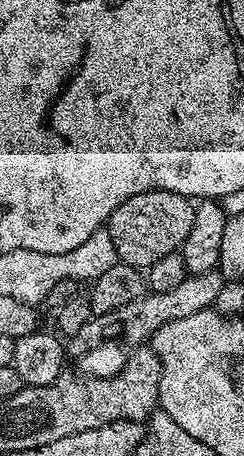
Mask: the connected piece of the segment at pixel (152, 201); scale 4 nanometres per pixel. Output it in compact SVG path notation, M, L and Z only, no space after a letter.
M148 190L139 196L121 199L119 208L111 212L107 229L111 236L111 244L115 244L117 261L145 272L151 264L163 260L163 256L180 251L183 240L187 240L187 232L191 232L191 224L195 224L195 205L190 199L179 196L179 192Z

